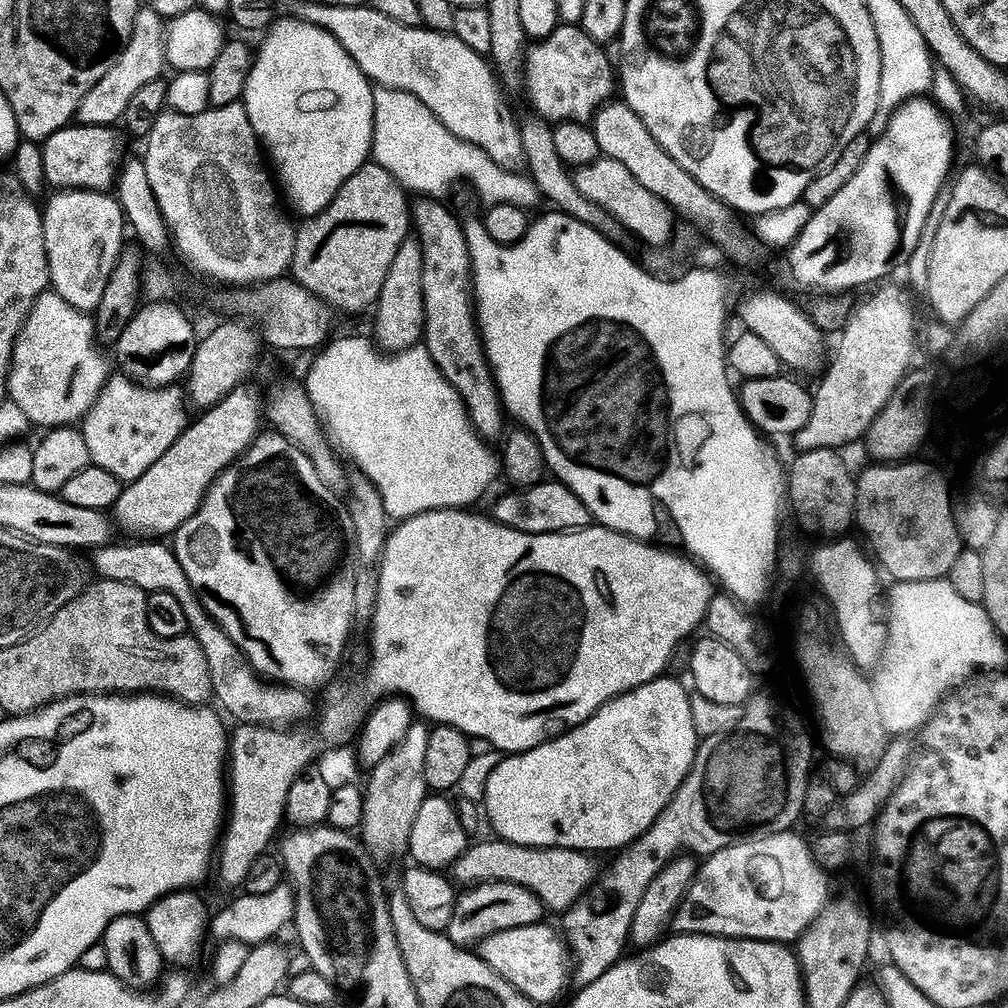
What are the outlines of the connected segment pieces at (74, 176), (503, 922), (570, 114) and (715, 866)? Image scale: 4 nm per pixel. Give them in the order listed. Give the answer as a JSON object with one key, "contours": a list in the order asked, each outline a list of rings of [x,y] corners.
{"contours":[[[[82,124],[69,126],[50,134],[42,142],[42,170],[49,185],[61,188],[89,188],[102,192],[113,187],[121,163],[120,136],[108,124]]],[[[497,880],[491,884],[468,886],[457,895],[456,905],[448,923],[446,934],[461,946],[476,946],[481,940],[500,930],[514,926],[539,924],[546,909],[536,895],[517,884]]],[[[565,23],[533,44],[525,51],[522,84],[526,86],[535,115],[550,124],[591,121],[596,109],[611,99],[612,90],[616,88],[616,72],[604,52],[605,47],[590,37],[581,25]]],[[[796,830],[779,832],[778,834],[770,834],[769,836],[755,836],[752,840],[739,840],[730,846],[726,846],[722,850],[714,850],[714,854],[705,856],[699,861],[696,877],[688,883],[686,894],[672,916],[670,928],[671,931],[676,934],[689,932],[690,934],[702,934],[703,936],[725,936],[731,940],[769,940],[775,944],[791,945],[793,942],[796,942],[799,937],[803,935],[804,931],[811,926],[814,920],[818,918],[820,911],[830,904],[828,880],[830,880],[829,873],[818,867],[812,858],[809,841],[807,839],[804,841],[803,838],[796,833]]]]}

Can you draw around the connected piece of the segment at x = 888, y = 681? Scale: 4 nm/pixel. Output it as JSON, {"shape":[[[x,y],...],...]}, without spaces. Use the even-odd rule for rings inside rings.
{"shape":[[[951,579],[897,580],[886,592],[886,623],[888,646],[882,660],[884,673],[878,680],[882,720],[893,737],[907,737],[910,732],[923,729],[929,716],[940,707],[940,701],[957,688],[973,679],[974,673],[1000,670],[1004,664],[1006,640],[996,632],[983,604],[970,602],[958,590]]]}

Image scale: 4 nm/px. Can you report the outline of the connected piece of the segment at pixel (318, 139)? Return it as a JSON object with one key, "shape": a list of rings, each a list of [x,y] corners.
{"shape":[[[277,18],[273,20],[263,33],[262,39],[264,41],[261,42],[260,48],[258,44],[255,49],[252,69],[246,78],[242,103],[246,114],[250,118],[250,126],[254,126],[256,138],[260,141],[263,151],[274,169],[275,179],[282,189],[282,196],[287,207],[289,209],[292,207],[294,211],[301,212],[301,217],[307,218],[322,211],[332,201],[334,194],[338,194],[342,182],[346,182],[346,178],[350,178],[350,174],[354,174],[354,170],[358,170],[369,159],[372,151],[372,119],[374,118],[373,85],[368,77],[362,74],[362,70],[354,62],[354,58],[350,58],[350,54],[346,54],[342,45],[324,28],[319,28],[317,24],[310,24],[299,18],[287,19]]]}

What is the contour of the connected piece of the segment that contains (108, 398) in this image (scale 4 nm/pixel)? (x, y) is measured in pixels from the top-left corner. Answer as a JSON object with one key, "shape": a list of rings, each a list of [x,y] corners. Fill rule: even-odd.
{"shape":[[[123,374],[109,375],[82,421],[89,461],[97,468],[110,470],[110,474],[122,482],[146,474],[146,470],[174,446],[178,434],[188,427],[190,415],[184,404],[183,387],[149,388]]]}

